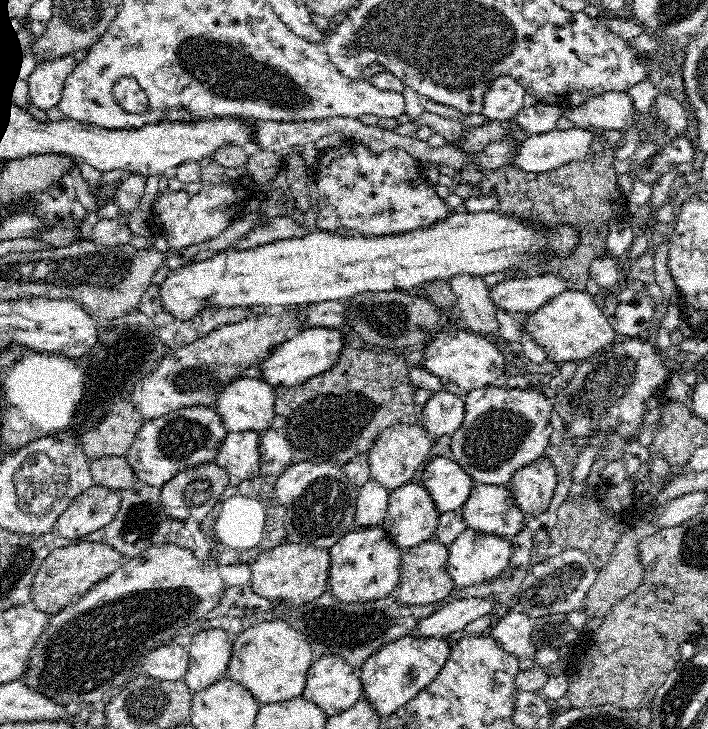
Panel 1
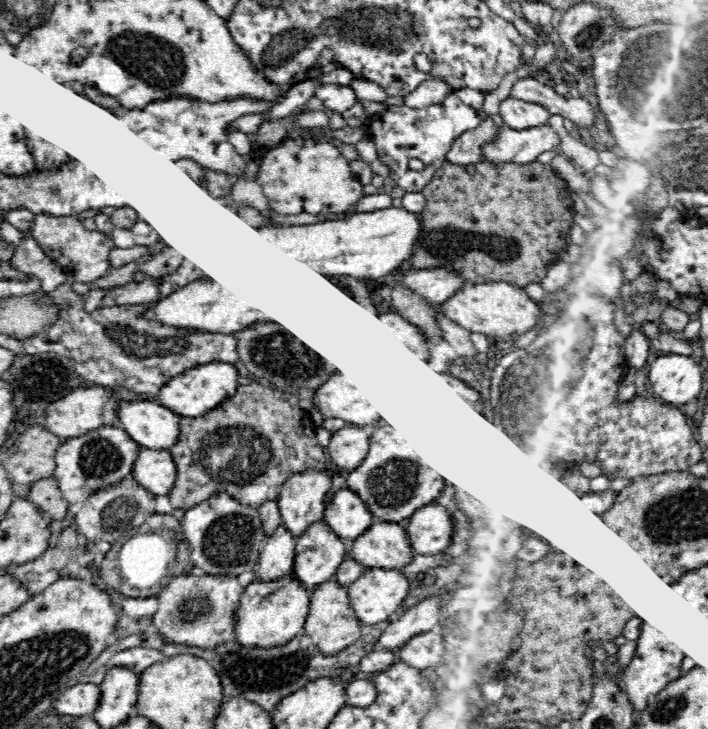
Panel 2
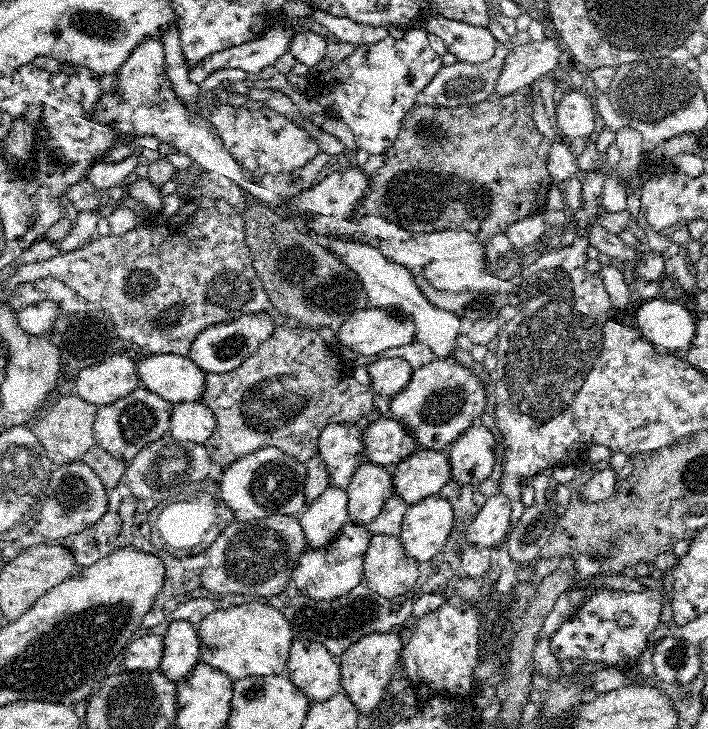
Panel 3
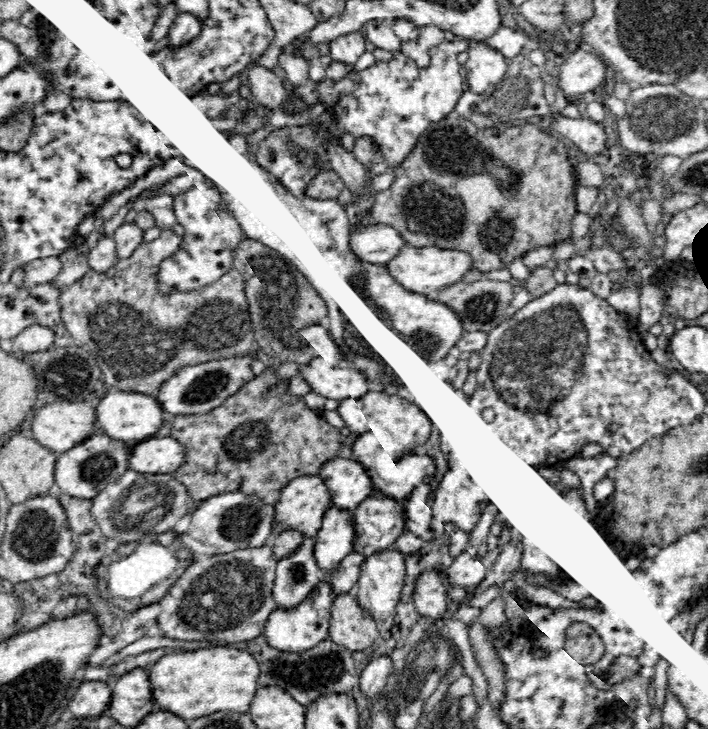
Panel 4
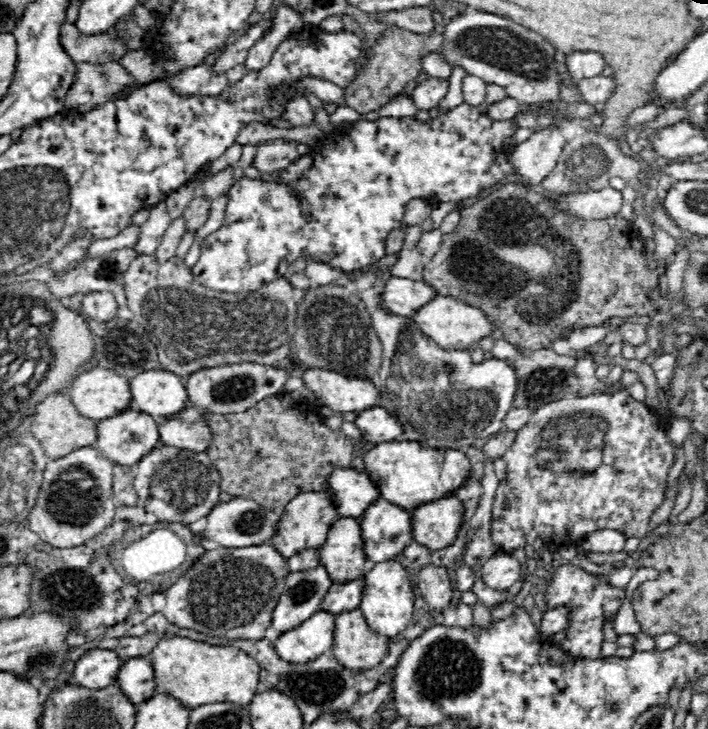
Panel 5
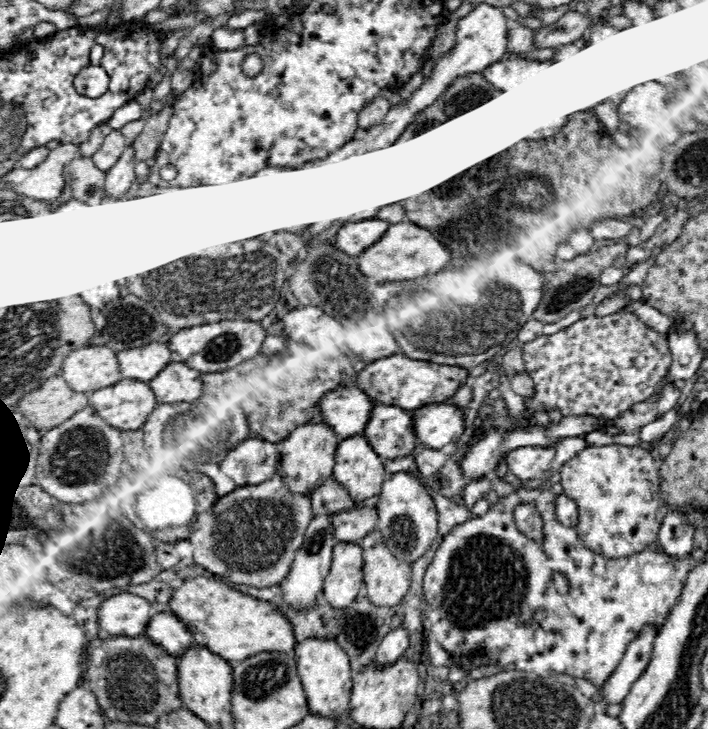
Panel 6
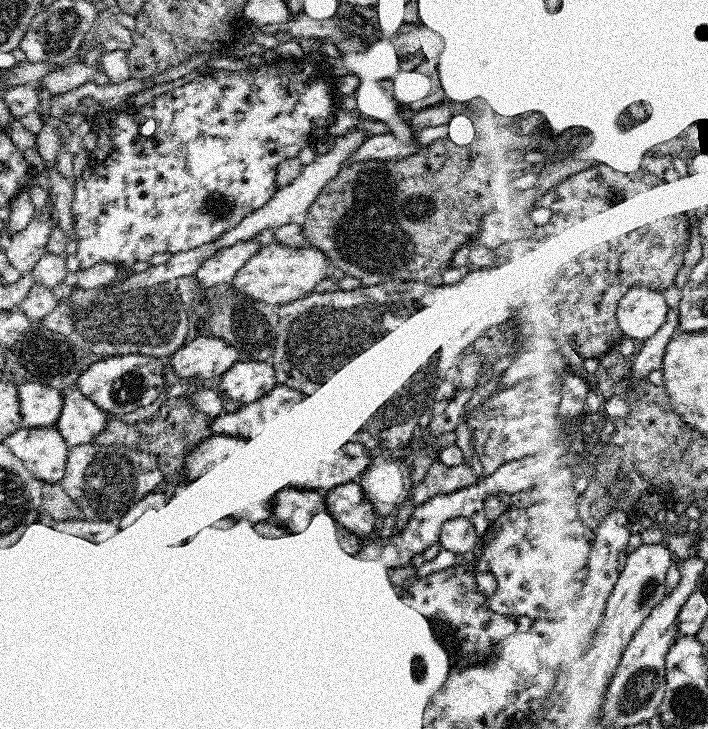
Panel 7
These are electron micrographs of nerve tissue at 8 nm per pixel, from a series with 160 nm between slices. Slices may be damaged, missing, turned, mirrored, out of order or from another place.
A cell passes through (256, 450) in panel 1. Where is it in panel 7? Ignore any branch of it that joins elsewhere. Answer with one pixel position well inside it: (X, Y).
(81, 422)

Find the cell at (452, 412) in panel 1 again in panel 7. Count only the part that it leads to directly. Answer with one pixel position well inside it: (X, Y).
(246, 382)

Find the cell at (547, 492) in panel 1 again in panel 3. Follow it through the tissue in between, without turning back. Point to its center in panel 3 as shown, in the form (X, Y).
(473, 456)

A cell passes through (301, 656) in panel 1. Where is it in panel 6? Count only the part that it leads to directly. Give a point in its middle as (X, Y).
(233, 625)

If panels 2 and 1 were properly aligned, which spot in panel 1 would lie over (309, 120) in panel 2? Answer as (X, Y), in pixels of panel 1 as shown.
(366, 127)

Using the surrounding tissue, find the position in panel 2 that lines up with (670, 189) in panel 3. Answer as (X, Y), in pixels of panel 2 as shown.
(696, 251)

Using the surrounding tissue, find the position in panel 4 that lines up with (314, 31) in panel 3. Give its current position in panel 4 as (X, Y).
(348, 37)

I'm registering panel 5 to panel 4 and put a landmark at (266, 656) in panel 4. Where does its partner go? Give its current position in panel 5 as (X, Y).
(277, 653)

